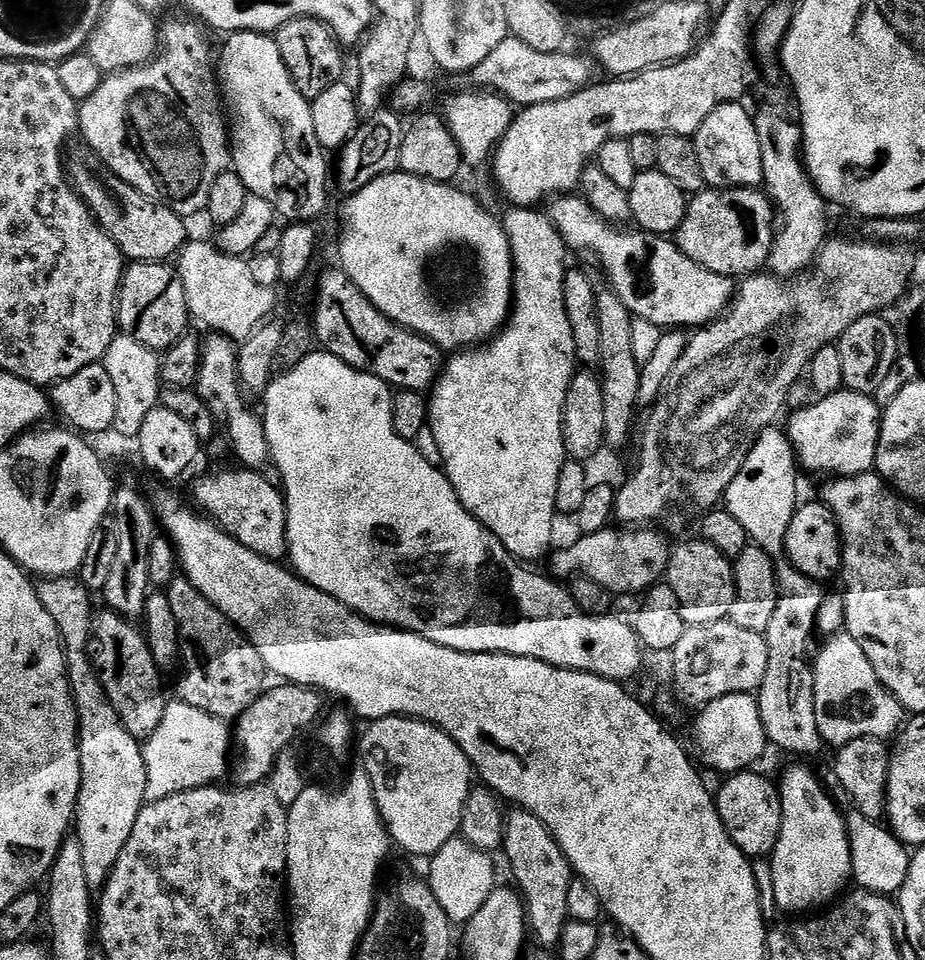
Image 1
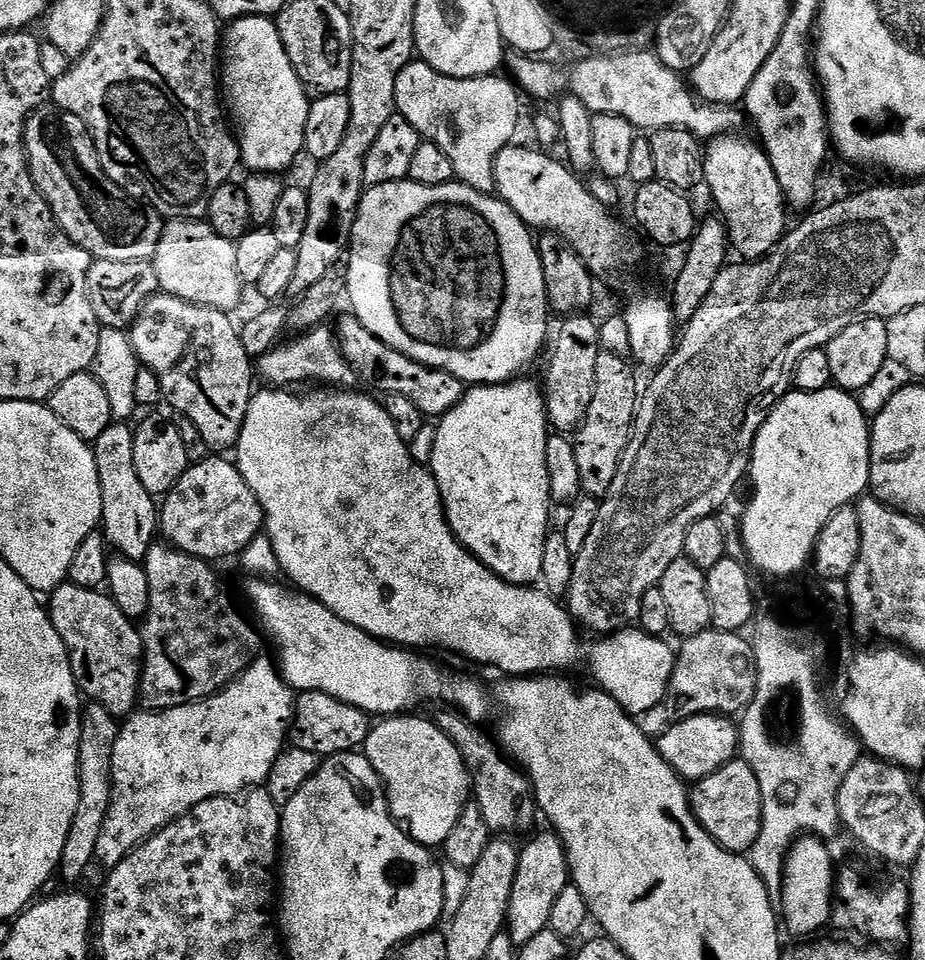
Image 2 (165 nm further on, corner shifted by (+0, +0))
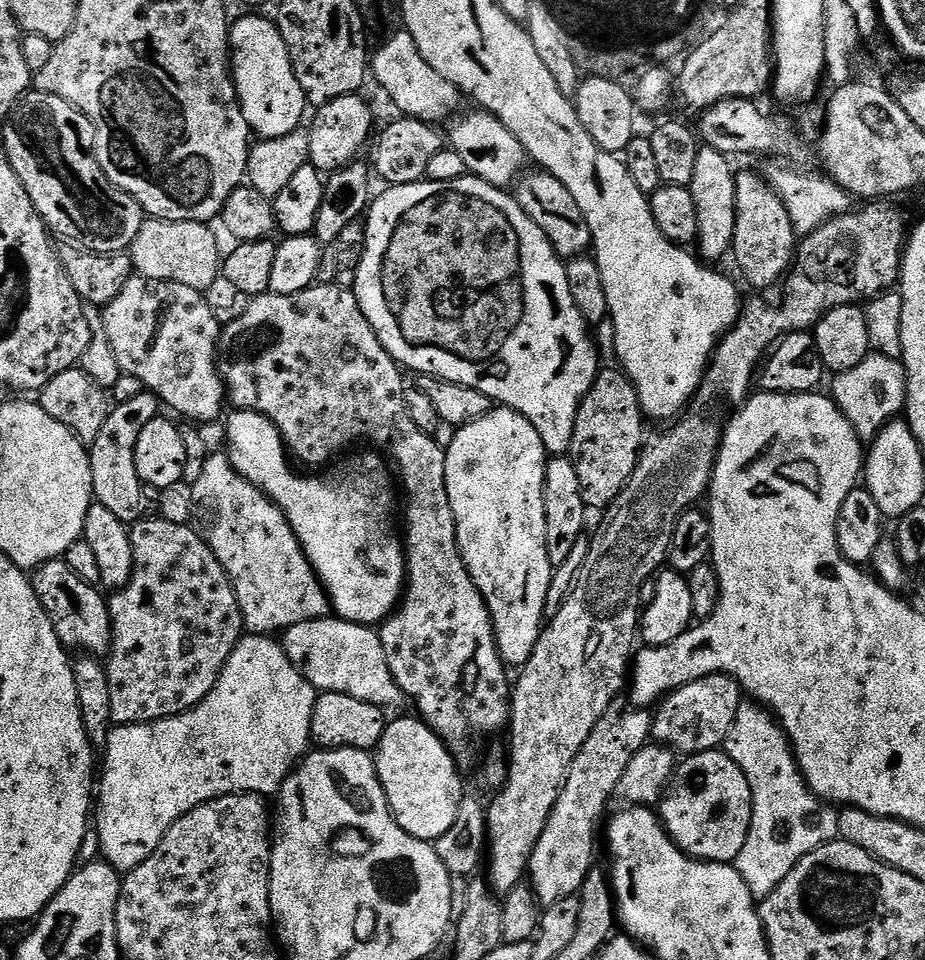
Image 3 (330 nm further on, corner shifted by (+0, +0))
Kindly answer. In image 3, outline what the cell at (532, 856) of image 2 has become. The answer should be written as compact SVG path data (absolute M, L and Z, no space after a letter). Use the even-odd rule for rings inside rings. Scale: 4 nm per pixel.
M618 698L606 714L598 718L598 726L590 730L590 738L586 738L582 750L578 750L578 758L574 758L570 766L566 786L562 786L562 794L558 794L558 802L546 822L546 830L542 830L538 846L534 846L534 854L528 863L528 876L534 894L544 908L579 893L582 882L586 882L588 872L594 866L596 835L602 832L600 815L614 800L616 787L618 782L622 782L626 766L630 766L632 754L649 743L653 713L635 706L627 707L624 708L623 699Z

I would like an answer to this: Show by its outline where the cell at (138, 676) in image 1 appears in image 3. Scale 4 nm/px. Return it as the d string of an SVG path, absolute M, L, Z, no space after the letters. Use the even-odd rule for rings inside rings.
M63 559L42 564L34 572L34 587L58 638L69 649L84 648L85 653L104 658L112 646L112 619L108 600L99 587L82 582Z

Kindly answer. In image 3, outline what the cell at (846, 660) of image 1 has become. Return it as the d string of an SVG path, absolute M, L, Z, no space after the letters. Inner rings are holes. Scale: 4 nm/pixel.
M752 702L745 703L738 710L738 718L730 734L724 739L722 748L736 763L738 770L746 774L746 782L750 782L752 791L752 825L748 831L746 846L742 846L738 858L734 861L734 867L738 874L742 874L746 886L750 886L753 896L763 898L770 895L784 881L786 874L790 874L790 870L794 870L794 866L798 866L798 862L806 858L806 854L839 837L840 812L831 803L815 796L808 787L804 773L800 771L796 762L796 754L792 751L788 735L771 711Z

